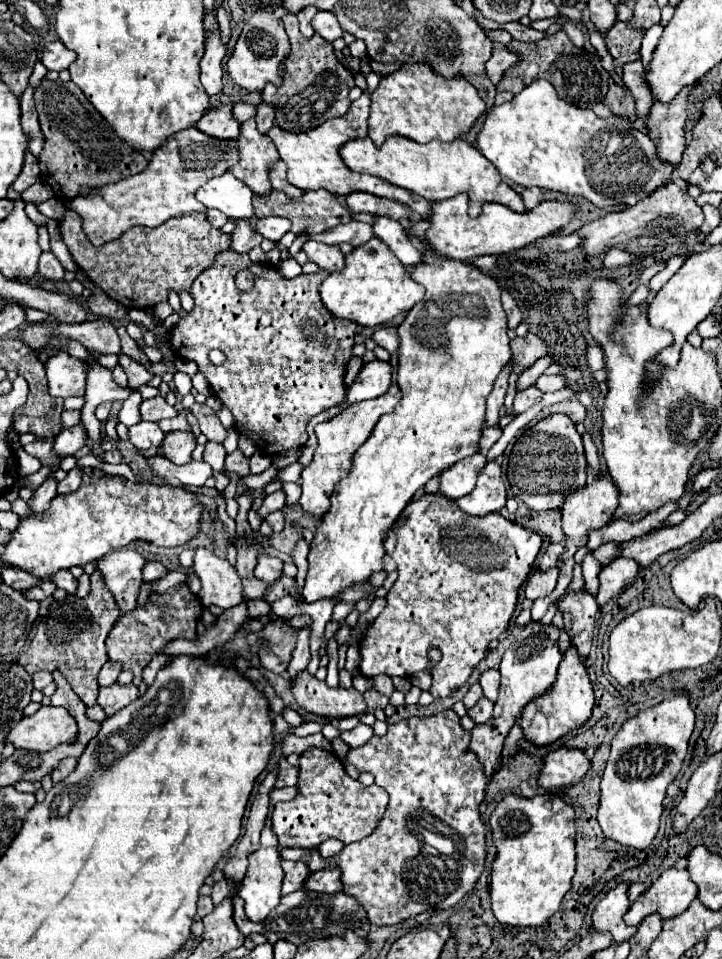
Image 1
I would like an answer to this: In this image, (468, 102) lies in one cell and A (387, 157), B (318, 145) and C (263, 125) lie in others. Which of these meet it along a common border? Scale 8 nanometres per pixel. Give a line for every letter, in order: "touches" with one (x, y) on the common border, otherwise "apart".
A: touches (412, 139)
B: touches (368, 116)
C: apart

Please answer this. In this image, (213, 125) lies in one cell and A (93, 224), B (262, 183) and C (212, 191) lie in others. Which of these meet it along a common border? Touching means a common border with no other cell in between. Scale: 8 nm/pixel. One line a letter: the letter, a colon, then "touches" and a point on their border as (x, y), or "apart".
A: touches (213, 135)
B: touches (239, 130)
C: apart

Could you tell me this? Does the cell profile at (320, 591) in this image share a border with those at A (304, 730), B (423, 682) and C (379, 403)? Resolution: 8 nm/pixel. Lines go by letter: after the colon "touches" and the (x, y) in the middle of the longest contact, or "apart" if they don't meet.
A: apart
B: apart
C: touches (356, 451)

